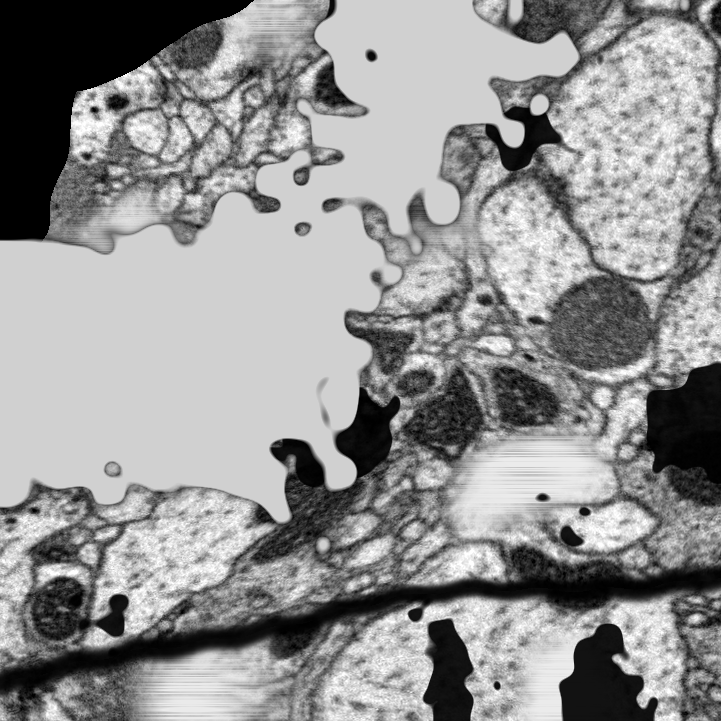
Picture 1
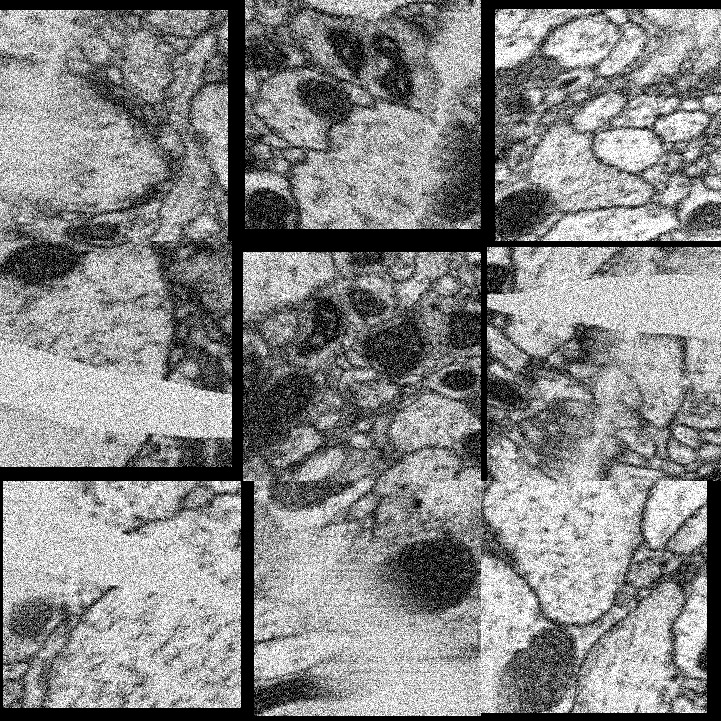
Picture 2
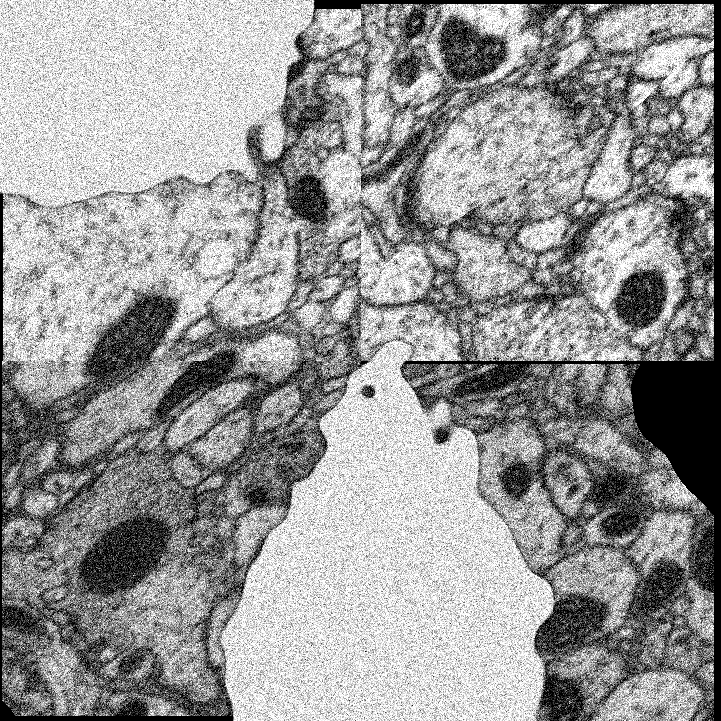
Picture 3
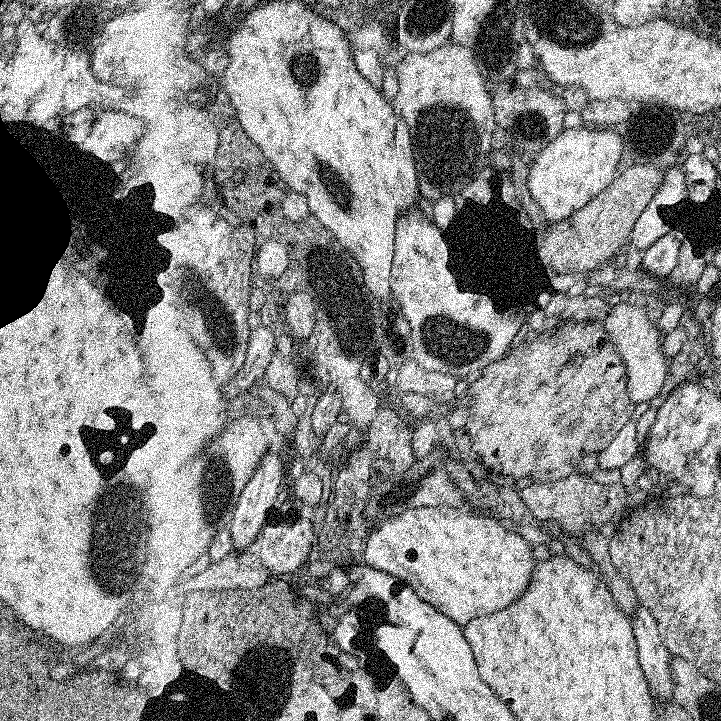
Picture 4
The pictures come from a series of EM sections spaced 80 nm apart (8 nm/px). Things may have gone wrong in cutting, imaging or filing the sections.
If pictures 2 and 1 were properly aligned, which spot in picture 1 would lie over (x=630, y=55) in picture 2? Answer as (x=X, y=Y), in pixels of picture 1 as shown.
(x=177, y=152)

